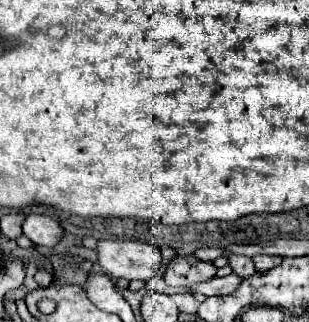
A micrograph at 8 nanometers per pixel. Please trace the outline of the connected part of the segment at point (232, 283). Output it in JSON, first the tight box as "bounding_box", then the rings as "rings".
{"bounding_box":[189,273,241,297],"rings":[[[231,273],[231,275],[227,275],[227,277],[213,277],[213,279],[205,281],[205,283],[197,283],[197,285],[193,285],[189,291],[191,291],[193,295],[201,293],[201,295],[205,295],[205,297],[229,295],[229,293],[233,293],[233,291],[239,287],[239,283],[241,283],[241,279],[237,279],[237,275]]]}

